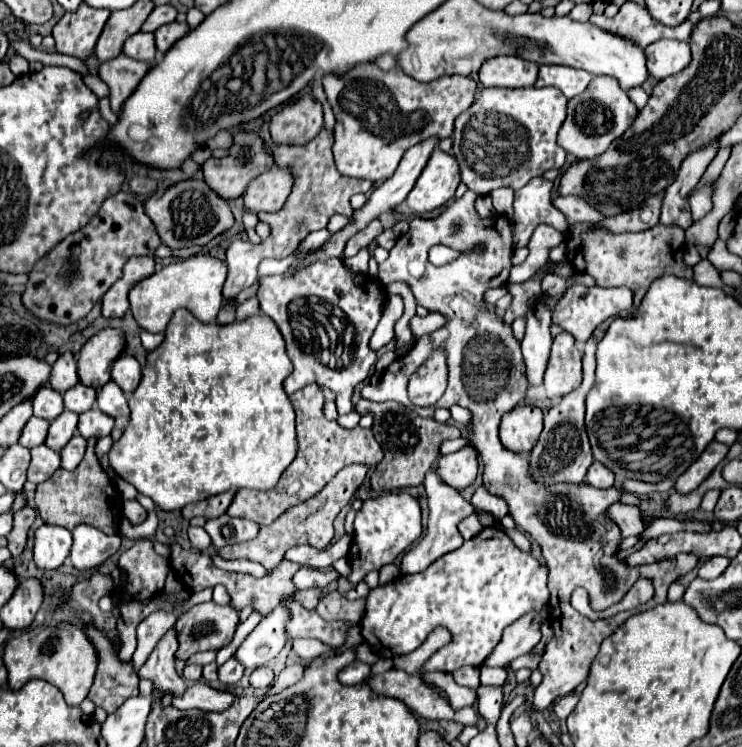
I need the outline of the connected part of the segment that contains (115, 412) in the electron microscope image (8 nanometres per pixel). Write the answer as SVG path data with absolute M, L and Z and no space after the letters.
M114 381L106 383L106 385L98 391L96 403L98 403L98 407L100 407L106 415L110 415L110 417L114 417L114 419L118 419L118 417L128 417L126 395L124 395L124 391L122 391Z

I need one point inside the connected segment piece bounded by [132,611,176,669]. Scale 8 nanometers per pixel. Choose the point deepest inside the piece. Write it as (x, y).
(155, 626)

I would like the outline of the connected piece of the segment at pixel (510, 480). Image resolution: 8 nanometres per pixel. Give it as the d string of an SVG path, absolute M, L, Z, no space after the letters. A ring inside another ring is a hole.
M466 191L460 199L456 199L452 205L448 205L438 217L434 219L422 219L422 217L414 217L410 221L410 229L404 237L400 237L396 241L396 247L390 249L390 257L380 263L380 273L378 273L378 279L384 283L384 285L390 285L390 283L396 283L396 281L402 281L402 283L408 283L408 287L412 289L418 305L430 309L430 311L440 311L442 315L448 317L448 323L430 333L430 335L424 335L424 337L418 337L414 347L410 349L412 353L406 353L402 357L398 357L398 361L390 363L380 379L378 385L372 385L372 383L366 383L360 391L362 397L370 399L370 401L398 401L406 407L412 409L412 403L408 399L408 382L411 375L420 367L420 363L423 363L437 348L443 348L448 355L448 367L450 367L450 377L448 377L448 387L442 395L442 399L438 401L438 405L462 405L466 409L472 411L472 425L470 425L470 431L468 431L468 439L474 443L474 447L480 451L482 455L482 461L484 461L484 487L488 487L494 495L500 495L506 499L508 507L510 507L510 515L512 519L516 521L518 527L522 527L528 535L532 535L532 539L540 545L542 549L542 557L546 561L546 567L548 567L548 589L550 589L550 603L548 603L548 609L550 609L550 625L554 627L554 639L552 643L548 643L542 659L540 659L540 673L542 673L542 683L536 687L536 699L534 699L534 709L540 709L544 711L552 701L576 691L578 685L582 685L588 677L588 669L590 669L590 663L592 659L596 657L598 649L600 649L600 643L612 633L612 629L616 625L612 625L612 617L610 619L600 619L600 621L590 621L588 617L580 615L572 605L570 605L570 595L576 587L584 587L590 595L592 595L592 605L594 609L604 609L616 601L622 599L622 595L626 595L626 591L638 581L638 579L650 579L652 585L654 585L654 597L630 611L630 613L620 613L620 617L614 619L614 623L624 623L632 613L640 613L640 611L646 611L646 609L652 609L660 603L666 601L666 593L668 593L668 587L672 581L676 581L680 575L686 575L688 571L692 571L696 565L698 565L698 557L692 555L692 553L680 553L672 559L664 559L660 563L652 563L652 565L640 565L640 567L628 567L624 565L624 561L616 559L614 553L618 549L618 543L620 543L620 529L612 523L612 521L606 521L606 509L608 505L612 505L614 501L620 499L620 489L616 487L610 487L610 489L596 489L588 483L582 483L582 485L554 485L554 487L538 487L530 475L528 475L528 459L524 459L524 455L518 455L518 453L512 453L508 451L500 439L498 439L498 427L500 427L500 419L506 411L514 409L522 399L524 399L524 391L526 391L526 377L524 377L524 361L522 361L522 353L520 353L520 345L518 341L514 339L512 335L512 329L508 325L502 323L502 319L494 313L492 307L488 307L486 303L482 303L482 295L486 289L492 289L492 287L502 287L506 285L506 279L508 279L508 271L512 267L510 263L510 257L512 257L512 225L506 217L498 215L498 217L492 217L488 219L488 225L486 221L476 213L476 207L474 207L474 201L476 201L476 193L474 191ZM454 223L460 223L460 231L454 235L452 231L452 225ZM474 243L484 243L486 245L486 251L482 255L466 255L462 259L456 259L454 263L450 263L450 267L434 267L430 261L428 261L428 251L434 247L434 245L448 245L448 247L454 247L458 251L466 251L470 249ZM604 571L612 573L612 577L616 577L614 585L610 587L604 579Z

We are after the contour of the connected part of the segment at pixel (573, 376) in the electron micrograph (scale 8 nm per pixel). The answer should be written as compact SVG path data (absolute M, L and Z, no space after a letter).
M562 331L554 337L548 369L544 373L544 387L548 399L556 401L580 385L582 379L582 353L578 351L572 335Z

